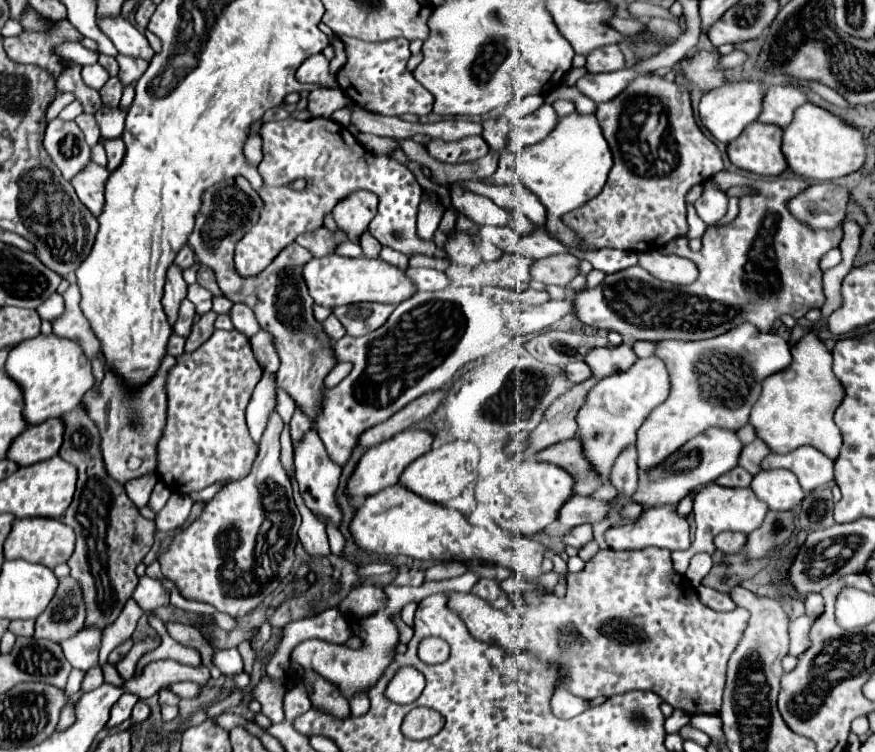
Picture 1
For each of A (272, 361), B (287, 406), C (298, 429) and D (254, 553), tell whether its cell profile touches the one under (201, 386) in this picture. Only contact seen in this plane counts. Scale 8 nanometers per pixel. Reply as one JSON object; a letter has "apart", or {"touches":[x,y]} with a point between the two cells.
{"A":{"touches":[255,356]},"B":"apart","C":"apart","D":{"touches":[251,467]}}

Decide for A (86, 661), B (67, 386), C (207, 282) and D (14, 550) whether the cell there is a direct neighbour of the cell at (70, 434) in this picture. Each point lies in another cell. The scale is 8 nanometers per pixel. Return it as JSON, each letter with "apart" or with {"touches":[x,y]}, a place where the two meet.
{"A":{"touches":[95,626]},"B":{"touches":[71,409]},"C":"apart","D":{"touches":[74,536]}}

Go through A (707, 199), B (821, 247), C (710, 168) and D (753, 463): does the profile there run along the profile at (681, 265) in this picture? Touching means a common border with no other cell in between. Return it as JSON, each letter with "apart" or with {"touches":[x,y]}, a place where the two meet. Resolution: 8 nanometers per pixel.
{"A":"apart","B":{"touches":[669,281]},"C":{"touches":[649,250]},"D":"apart"}

